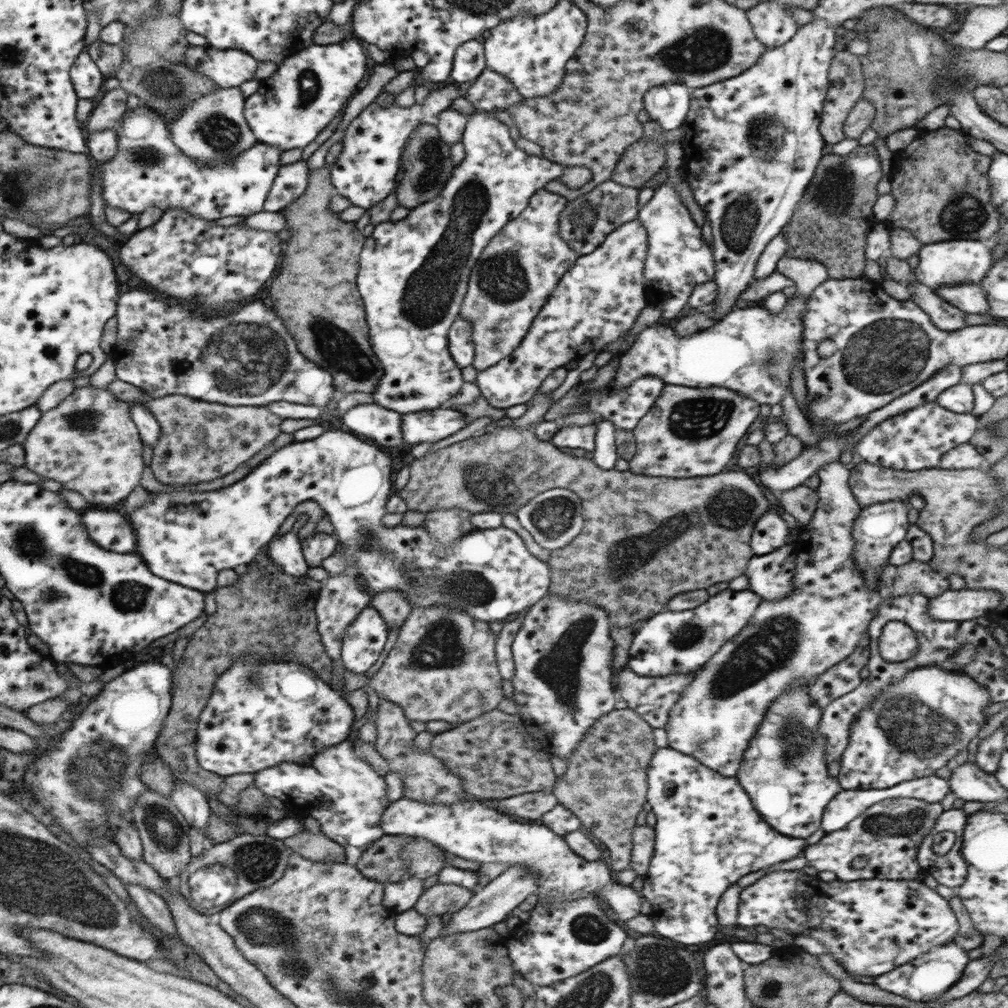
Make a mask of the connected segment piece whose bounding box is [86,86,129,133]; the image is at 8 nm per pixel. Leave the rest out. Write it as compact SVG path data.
M122 87L106 91L98 106L94 107L86 121L87 132L113 129L119 125L121 116L127 111L128 93Z

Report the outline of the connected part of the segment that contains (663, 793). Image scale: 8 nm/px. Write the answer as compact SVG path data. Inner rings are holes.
M657 747L647 774L646 798L657 821L654 826L655 849L648 872L644 875L641 893L653 905L650 917L655 925L654 934L685 945L711 942L719 924L715 908L725 890L750 872L802 855L807 841L787 837L774 830L758 814L738 779L720 774L688 754L670 747Z

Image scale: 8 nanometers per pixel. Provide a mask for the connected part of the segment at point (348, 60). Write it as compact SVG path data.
M350 36L334 44L313 44L283 60L273 75L262 81L262 89L249 96L245 103L244 115L257 142L277 146L282 151L308 146L342 112L349 99L363 84L370 70L366 66L366 46L365 41L358 41Z

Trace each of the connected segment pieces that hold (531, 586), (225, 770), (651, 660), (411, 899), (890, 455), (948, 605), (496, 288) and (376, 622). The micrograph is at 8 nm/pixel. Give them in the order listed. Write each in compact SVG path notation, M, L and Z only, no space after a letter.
M332 430L332 432L323 432L318 438L312 440L304 440L304 442L294 442L280 448L271 457L265 458L254 470L251 470L242 480L231 484L230 486L208 492L190 492L188 490L164 492L164 493L151 493L150 502L146 502L141 508L136 508L131 512L127 512L124 504L118 504L111 508L121 510L126 518L129 518L129 522L133 523L134 530L137 530L138 537L138 550L136 552L145 558L147 565L153 571L155 575L159 575L164 579L169 579L170 582L181 583L182 586L190 587L194 590L201 590L203 593L209 592L215 589L218 573L221 570L227 568L233 569L235 566L247 565L255 559L256 554L262 546L266 546L269 542L276 537L278 530L282 526L282 523L286 520L289 514L292 514L295 506L298 506L305 500L314 500L321 507L322 510L330 518L335 532L334 535L338 538L338 542L342 543L340 550L331 554L328 558L323 560L322 566L329 572L329 576L333 577L339 575L344 569L358 569L359 575L363 578L370 596L376 595L382 592L388 591L402 591L406 598L411 602L411 606L418 605L420 607L429 607L436 603L449 606L453 609L465 610L471 617L476 620L484 622L503 621L508 618L510 614L520 613L522 610L526 610L528 606L536 604L543 596L546 596L549 592L549 586L551 583L550 567L547 562L536 559L526 549L526 545L520 538L520 536L504 526L491 529L475 529L468 534L459 538L456 542L451 542L447 546L442 546L432 534L425 529L424 526L420 527L404 527L402 525L396 525L394 527L383 527L380 520L386 513L386 503L389 498L394 495L393 484L390 481L390 474L392 474L392 459L387 451L378 448L374 443L364 440L353 433L340 432L340 430Z
M239 659L217 680L197 726L197 761L221 777L252 774L281 762L306 765L320 750L344 742L351 735L355 713L348 701L298 662L262 662Z
M728 588L692 610L664 610L652 614L644 624L635 628L627 664L629 670L644 677L698 672L724 644L749 624L761 601L762 598L750 589L732 591Z
M405 877L398 882L385 883L385 894L383 898L383 905L386 908L393 909L396 914L404 912L415 906L415 902L420 898L422 892L423 881L421 878Z
M932 401L883 420L861 438L854 451L865 462L894 470L917 472L934 469L939 467L946 452L969 443L978 426L978 417L971 412L958 414Z
M946 589L929 599L927 614L934 620L976 620L988 615L1001 602L1001 594L986 589Z
M542 188L530 199L523 212L514 220L508 221L499 235L490 240L471 270L459 316L472 323L475 348L472 365L478 372L494 366L518 348L562 275L578 260L579 254L570 249L568 243L560 237L559 217L567 203L568 200L562 196L548 193Z
M370 605L364 607L347 626L342 637L342 661L345 670L358 676L365 675L386 646L389 626Z

